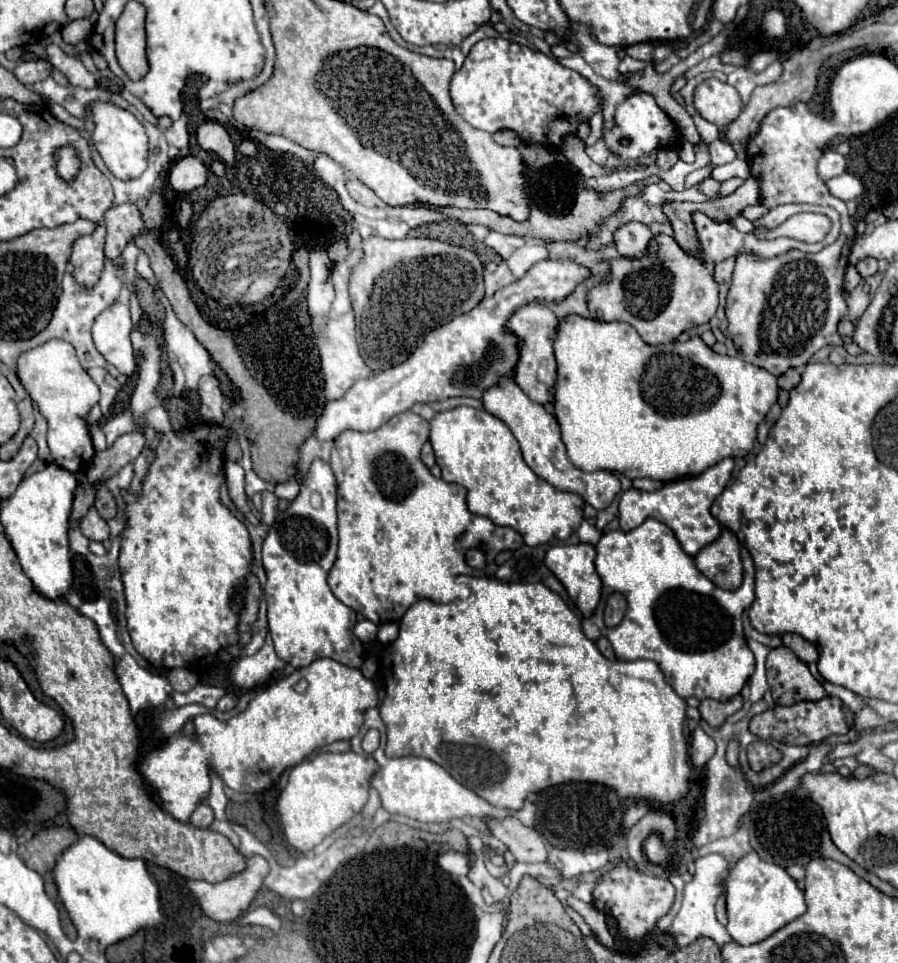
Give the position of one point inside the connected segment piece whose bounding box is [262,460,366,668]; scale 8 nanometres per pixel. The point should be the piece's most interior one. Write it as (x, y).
(298, 553)

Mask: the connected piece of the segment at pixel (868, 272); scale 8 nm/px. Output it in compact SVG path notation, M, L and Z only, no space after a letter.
M862 260L856 264L856 270L862 278L868 278L868 276L874 276L878 272L878 262L876 260Z

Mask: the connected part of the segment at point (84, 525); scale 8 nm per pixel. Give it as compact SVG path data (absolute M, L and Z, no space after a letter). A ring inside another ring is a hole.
M92 506L88 510L88 514L80 520L80 532L90 538L90 540L96 540L96 542L104 542L110 538L110 532L108 532L108 524L106 520L102 520L96 512L96 508Z

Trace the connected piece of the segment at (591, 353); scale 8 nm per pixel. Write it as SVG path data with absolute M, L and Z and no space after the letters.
M570 316L570 320L562 320L558 328L558 336L554 340L554 352L556 352L556 362L558 362L558 382L554 386L554 416L560 424L562 430L562 442L566 444L566 452L570 462L584 470L584 472L594 472L594 470L608 470L622 474L630 480L634 478L652 478L660 482L676 480L682 476L696 476L716 464L722 458L744 458L746 454L752 452L758 424L764 420L768 410L776 404L778 396L778 382L776 376L772 376L768 370L758 368L750 362L746 362L742 356L720 356L716 354L710 346L702 342L700 336L694 336L686 342L670 342L660 348L648 346L638 332L624 322L598 322L598 320L588 320L580 316Z

